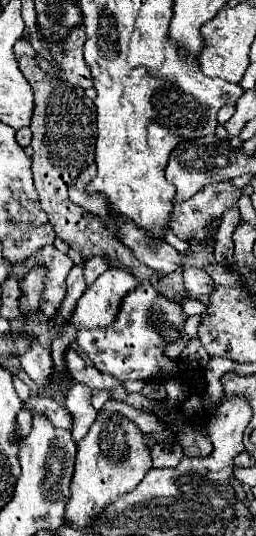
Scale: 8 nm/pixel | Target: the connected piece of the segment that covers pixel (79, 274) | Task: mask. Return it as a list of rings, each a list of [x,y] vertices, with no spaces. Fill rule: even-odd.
[[[84,262],[76,264],[76,266],[70,270],[70,274],[68,274],[68,278],[66,278],[66,284],[68,284],[68,294],[66,294],[66,298],[64,298],[64,306],[60,308],[60,314],[56,314],[56,318],[54,318],[56,324],[62,324],[66,318],[70,318],[70,314],[74,312],[74,306],[76,306],[78,298],[80,298],[80,296],[84,294],[84,290],[86,290],[86,282],[84,282]]]

